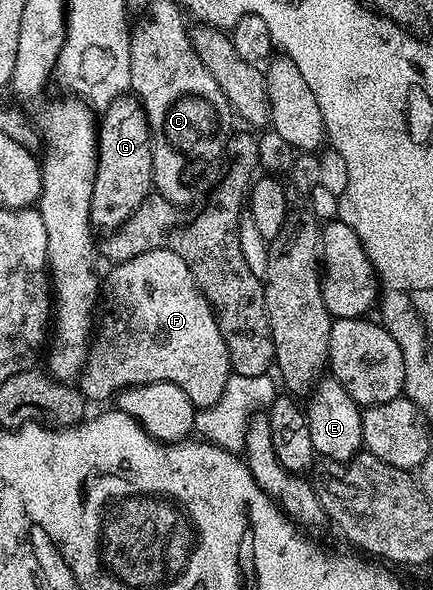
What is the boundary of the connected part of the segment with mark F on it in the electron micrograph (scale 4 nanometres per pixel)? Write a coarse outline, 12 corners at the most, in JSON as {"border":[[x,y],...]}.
{"border":[[184,258],[113,265],[82,395],[168,382],[195,409],[232,375]]}

